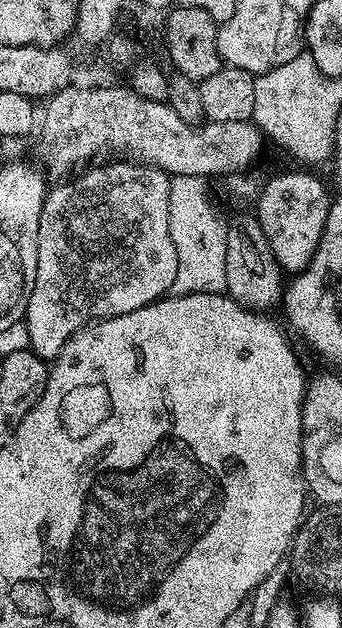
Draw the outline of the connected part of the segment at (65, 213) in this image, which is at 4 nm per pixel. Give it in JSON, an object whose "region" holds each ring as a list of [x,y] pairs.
{"region":[[[107,160],[104,166],[92,165],[82,172],[76,173],[70,180],[63,180],[60,186],[52,185],[43,199],[41,220],[37,232],[37,276],[29,296],[29,304],[25,315],[25,323],[29,334],[29,349],[44,360],[54,360],[63,351],[63,345],[78,332],[93,322],[102,322],[104,318],[121,316],[125,312],[133,312],[137,308],[157,302],[171,290],[173,280],[177,276],[177,248],[173,248],[173,240],[169,232],[169,196],[171,195],[171,178],[155,166],[145,166],[134,160]]]}

